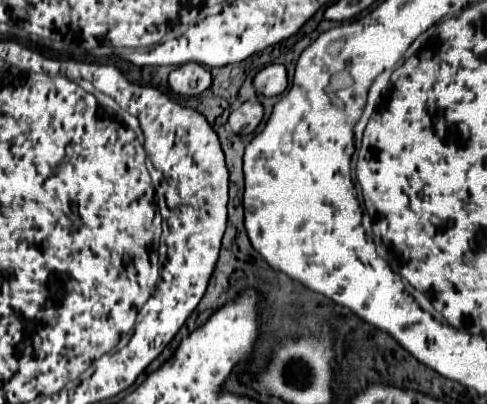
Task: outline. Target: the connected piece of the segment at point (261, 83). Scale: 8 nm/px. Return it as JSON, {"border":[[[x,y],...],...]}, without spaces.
{"border":[[[268,65],[254,77],[254,87],[266,95],[280,95],[288,87],[288,73],[284,65]]]}

